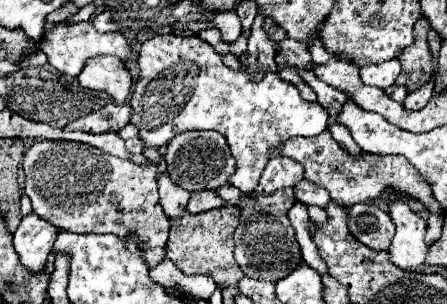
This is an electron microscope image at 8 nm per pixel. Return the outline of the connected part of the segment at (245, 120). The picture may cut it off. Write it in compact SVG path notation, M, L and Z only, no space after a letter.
M157 34L141 44L141 74L133 90L133 124L139 124L141 140L147 146L165 146L171 136L181 130L217 130L227 138L229 150L237 162L231 184L243 192L251 192L269 162L291 136L317 136L327 128L327 112L317 102L305 102L295 84L285 82L278 73L267 73L261 82L249 82L243 74L223 66L221 56L211 44L193 36Z

